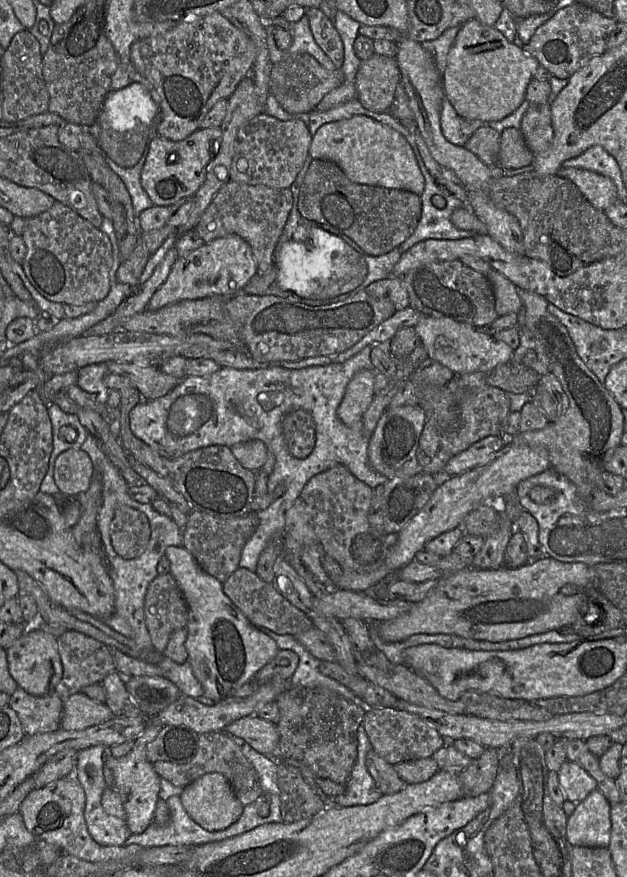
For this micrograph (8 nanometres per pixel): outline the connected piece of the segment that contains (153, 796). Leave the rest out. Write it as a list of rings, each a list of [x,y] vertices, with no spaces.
[[[150,718],[144,732],[134,741],[132,750],[121,758],[115,758],[112,764],[109,763],[114,774],[114,786],[111,788],[121,797],[126,812],[126,823],[132,834],[140,834],[149,827],[159,799],[161,777],[153,768],[153,763],[147,759],[146,747],[157,737],[162,727]]]

